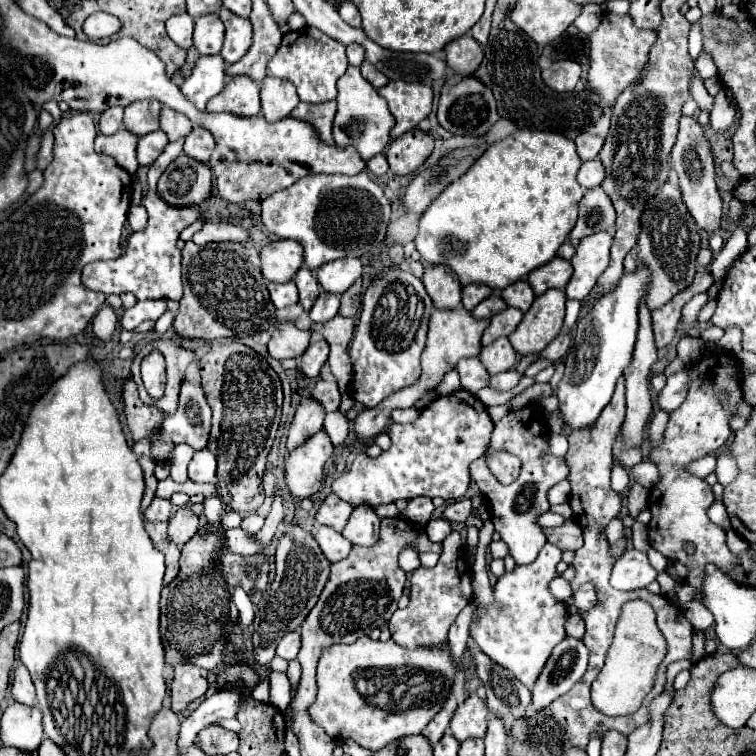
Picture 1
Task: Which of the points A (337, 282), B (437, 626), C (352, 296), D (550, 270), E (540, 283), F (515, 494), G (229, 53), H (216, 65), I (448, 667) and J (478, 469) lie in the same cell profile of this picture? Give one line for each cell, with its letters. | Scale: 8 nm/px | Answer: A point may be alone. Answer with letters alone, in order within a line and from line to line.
A
B
C
D E
F J
G
H
I

